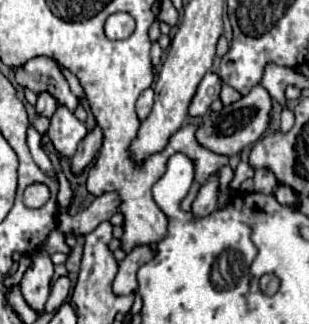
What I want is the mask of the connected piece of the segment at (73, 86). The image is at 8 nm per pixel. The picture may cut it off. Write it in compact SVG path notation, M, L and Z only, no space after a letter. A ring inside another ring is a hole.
M60 66L60 69L62 70L62 73L64 74L64 77L66 78L70 89L74 95L76 95L79 99L84 99L84 91L83 88L81 87L78 79L74 74L72 74L69 70L66 70L66 68Z

